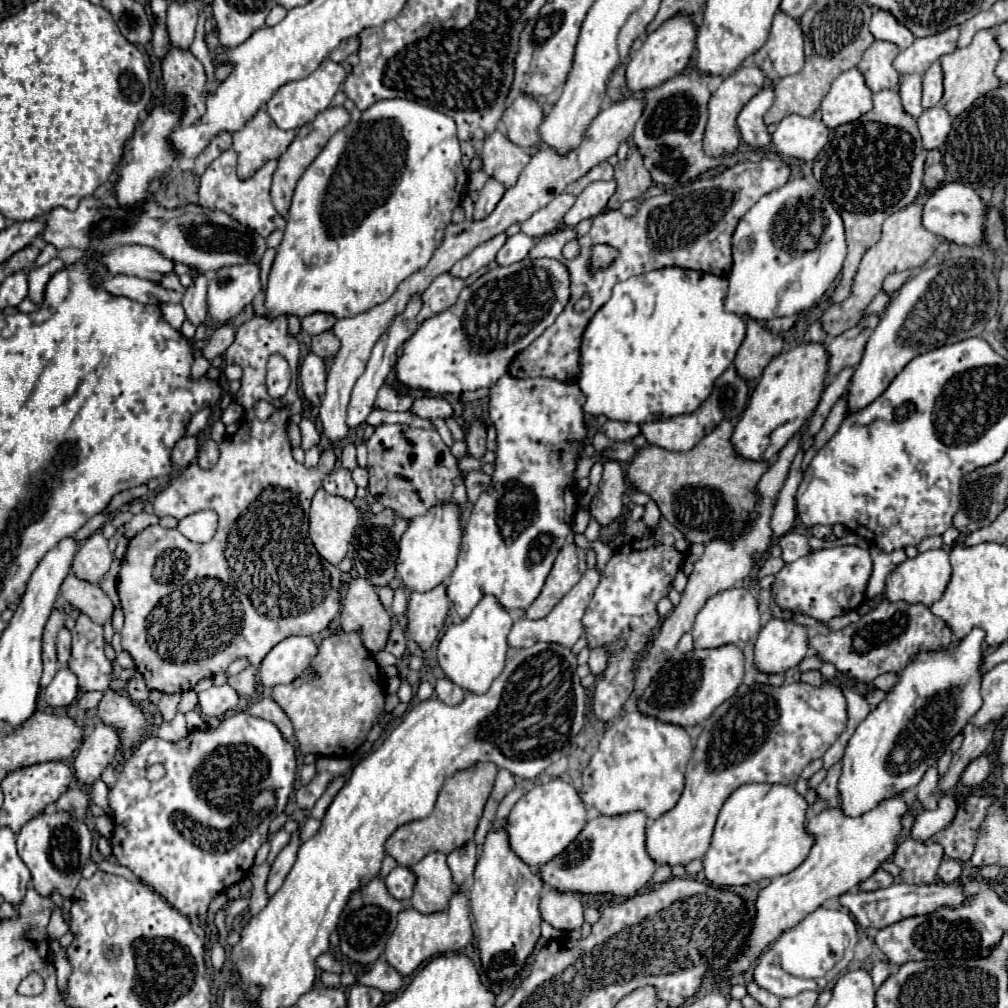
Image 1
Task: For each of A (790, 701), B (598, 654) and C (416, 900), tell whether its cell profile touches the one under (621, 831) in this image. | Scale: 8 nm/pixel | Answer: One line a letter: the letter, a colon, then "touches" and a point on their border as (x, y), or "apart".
A: touches (646, 848)
B: apart
C: apart

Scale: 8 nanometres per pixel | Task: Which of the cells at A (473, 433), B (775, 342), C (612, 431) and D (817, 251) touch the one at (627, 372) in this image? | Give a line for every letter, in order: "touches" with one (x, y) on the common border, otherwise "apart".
A: apart
B: touches (741, 343)
C: touches (624, 421)
D: touches (724, 300)

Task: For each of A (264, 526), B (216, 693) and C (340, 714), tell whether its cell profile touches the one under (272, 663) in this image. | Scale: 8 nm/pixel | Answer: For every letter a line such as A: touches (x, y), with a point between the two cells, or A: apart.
A: touches (273, 647)
B: apart
C: touches (302, 672)

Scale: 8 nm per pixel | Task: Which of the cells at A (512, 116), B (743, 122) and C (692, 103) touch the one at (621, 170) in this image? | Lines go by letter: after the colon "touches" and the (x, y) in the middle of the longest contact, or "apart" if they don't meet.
A: apart
B: apart
C: touches (643, 162)

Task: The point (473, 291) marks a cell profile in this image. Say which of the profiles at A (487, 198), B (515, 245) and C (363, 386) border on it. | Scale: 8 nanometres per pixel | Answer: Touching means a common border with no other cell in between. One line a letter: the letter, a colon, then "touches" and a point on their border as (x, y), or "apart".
A: apart
B: touches (511, 263)
C: touches (402, 346)

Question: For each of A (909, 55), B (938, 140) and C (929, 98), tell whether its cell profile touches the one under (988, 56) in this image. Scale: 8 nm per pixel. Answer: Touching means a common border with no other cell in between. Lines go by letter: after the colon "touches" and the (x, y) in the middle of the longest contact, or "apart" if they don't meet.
A: touches (947, 52)
B: touches (946, 110)
C: touches (943, 80)

